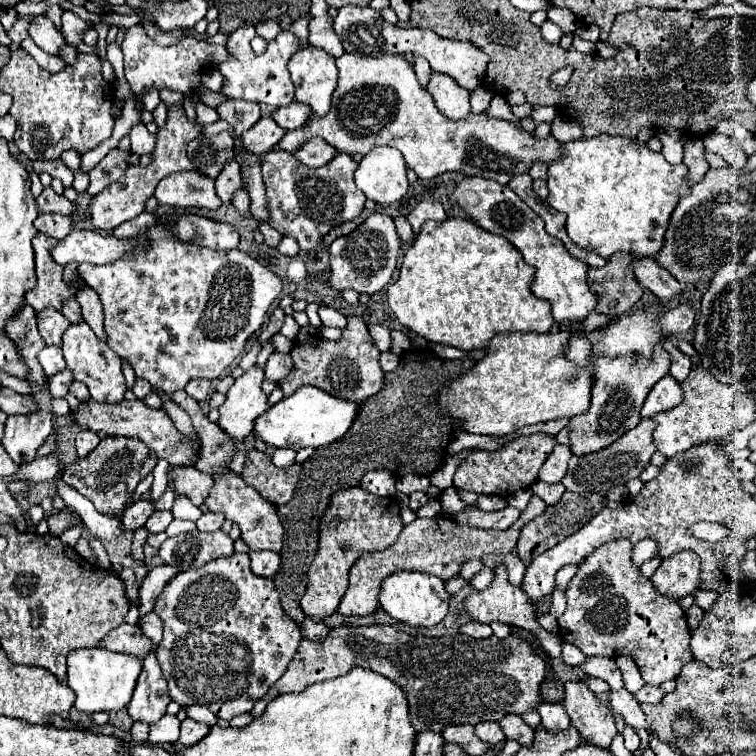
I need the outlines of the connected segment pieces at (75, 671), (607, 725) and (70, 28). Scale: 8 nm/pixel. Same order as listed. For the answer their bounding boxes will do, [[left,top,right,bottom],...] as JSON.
[[68,648,142,714],[564,680,618,748],[62,10,90,44]]

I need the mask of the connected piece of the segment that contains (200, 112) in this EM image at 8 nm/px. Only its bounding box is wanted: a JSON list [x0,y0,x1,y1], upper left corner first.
[196,102,219,124]

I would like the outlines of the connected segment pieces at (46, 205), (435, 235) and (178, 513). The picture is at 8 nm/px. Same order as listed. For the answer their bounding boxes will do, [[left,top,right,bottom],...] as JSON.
[[36,186,74,216],[388,218,552,350],[172,498,202,522]]

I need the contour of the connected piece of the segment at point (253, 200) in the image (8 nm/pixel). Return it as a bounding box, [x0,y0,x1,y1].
[240,154,268,222]

